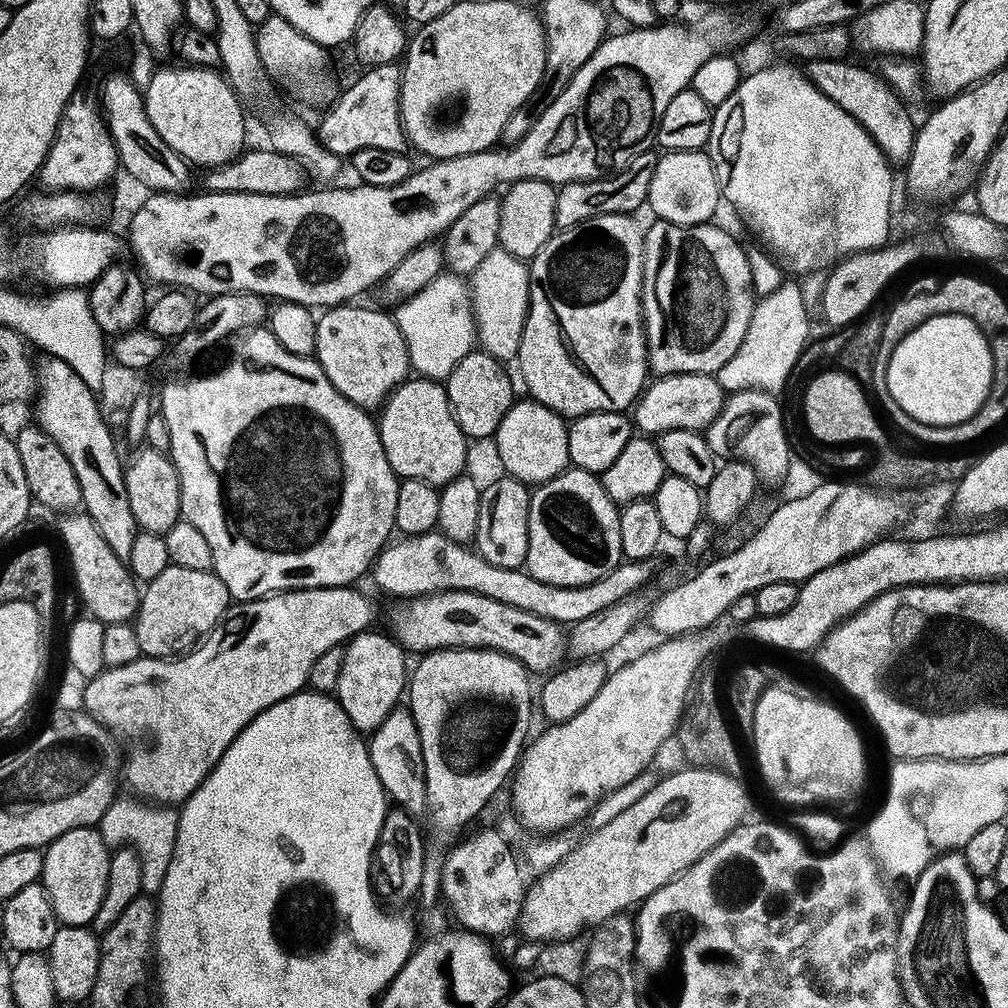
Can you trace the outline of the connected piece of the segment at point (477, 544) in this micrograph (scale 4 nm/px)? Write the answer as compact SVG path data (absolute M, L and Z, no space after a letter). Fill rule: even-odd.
M507 474L480 492L478 526L474 530L474 548L482 558L486 558L486 562L490 562L490 566L519 569L525 567L531 498L529 485Z

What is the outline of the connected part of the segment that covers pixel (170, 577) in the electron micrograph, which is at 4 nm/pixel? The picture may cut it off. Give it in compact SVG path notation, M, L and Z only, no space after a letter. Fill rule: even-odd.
M177 564L162 570L158 578L143 585L140 609L134 617L141 653L145 656L175 658L191 652L223 618L229 603L226 586L213 571L186 570Z

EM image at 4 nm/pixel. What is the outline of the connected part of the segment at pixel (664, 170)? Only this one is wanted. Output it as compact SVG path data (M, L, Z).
M665 151L656 161L654 178L650 178L647 207L665 225L707 224L713 219L716 207L721 207L720 187L714 174L712 160L707 151Z

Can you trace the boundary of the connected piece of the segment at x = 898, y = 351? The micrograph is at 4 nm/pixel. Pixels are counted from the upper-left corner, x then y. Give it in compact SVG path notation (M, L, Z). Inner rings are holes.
M964 315L924 320L896 344L887 363L887 385L902 410L926 425L957 425L982 406L993 378L993 356L983 329Z

